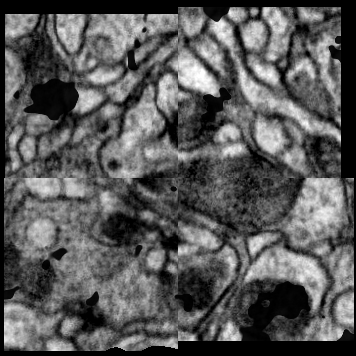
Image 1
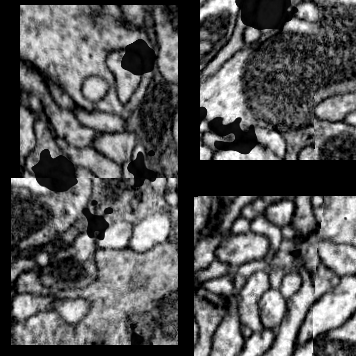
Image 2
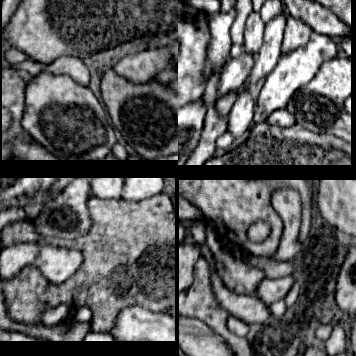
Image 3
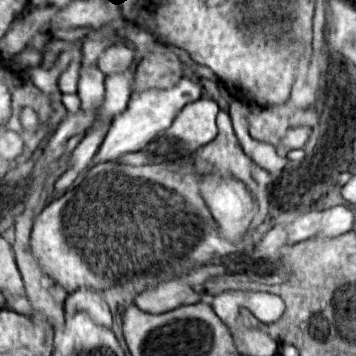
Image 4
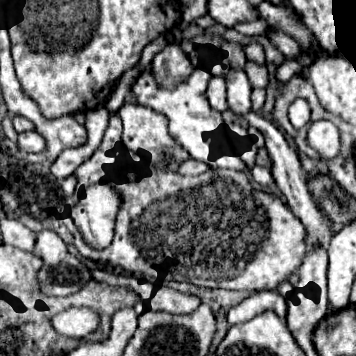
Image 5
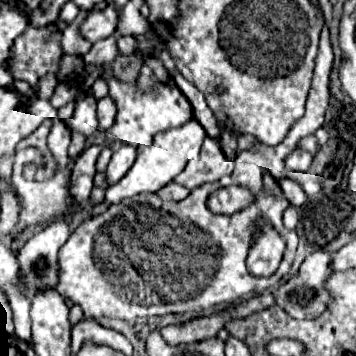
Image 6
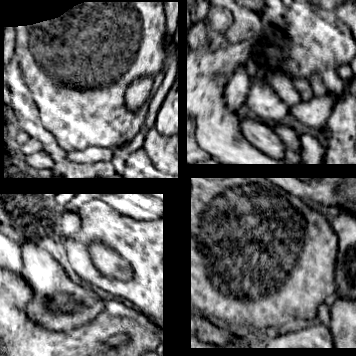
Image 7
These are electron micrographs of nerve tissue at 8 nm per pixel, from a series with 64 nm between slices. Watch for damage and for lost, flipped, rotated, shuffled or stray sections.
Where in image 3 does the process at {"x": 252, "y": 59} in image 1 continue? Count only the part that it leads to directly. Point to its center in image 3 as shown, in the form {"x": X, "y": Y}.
{"x": 237, "y": 73}

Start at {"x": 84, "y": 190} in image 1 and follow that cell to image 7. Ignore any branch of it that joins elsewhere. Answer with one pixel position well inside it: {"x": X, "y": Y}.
{"x": 3, "y": 253}

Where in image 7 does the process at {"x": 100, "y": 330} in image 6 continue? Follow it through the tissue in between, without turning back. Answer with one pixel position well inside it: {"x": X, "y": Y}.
{"x": 317, "y": 339}

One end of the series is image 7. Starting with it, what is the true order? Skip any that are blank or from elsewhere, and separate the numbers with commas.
7, 6, 5, 4, 3, 2, 1

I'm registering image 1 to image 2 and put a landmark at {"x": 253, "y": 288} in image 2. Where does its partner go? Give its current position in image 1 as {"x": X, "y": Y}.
{"x": 275, "y": 20}

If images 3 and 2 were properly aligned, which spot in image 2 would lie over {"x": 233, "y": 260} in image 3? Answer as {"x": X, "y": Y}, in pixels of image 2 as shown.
{"x": 71, "y": 120}

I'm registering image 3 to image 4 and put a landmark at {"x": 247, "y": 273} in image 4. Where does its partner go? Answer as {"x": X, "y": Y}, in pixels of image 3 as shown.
{"x": 49, "y": 223}

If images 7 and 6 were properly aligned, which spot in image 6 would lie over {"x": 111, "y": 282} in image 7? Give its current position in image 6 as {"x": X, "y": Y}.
{"x": 269, "y": 279}

